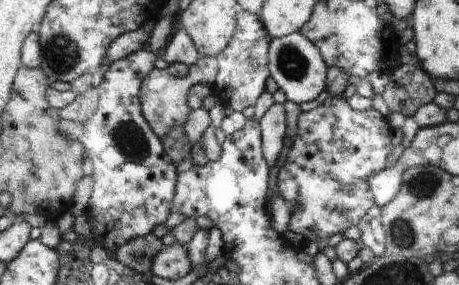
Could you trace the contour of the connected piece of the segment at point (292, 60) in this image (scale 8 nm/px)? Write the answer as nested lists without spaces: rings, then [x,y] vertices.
[[[291,33],[269,41],[269,77],[275,81],[277,89],[283,91],[287,101],[299,105],[315,99],[325,87],[325,71],[327,67],[321,49],[303,33]]]

